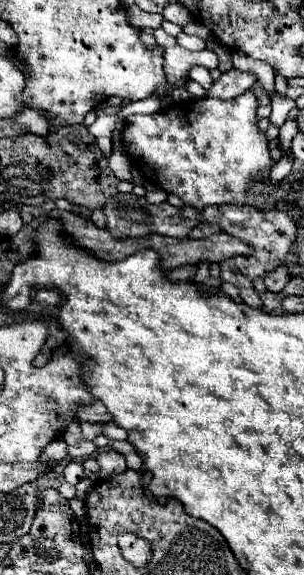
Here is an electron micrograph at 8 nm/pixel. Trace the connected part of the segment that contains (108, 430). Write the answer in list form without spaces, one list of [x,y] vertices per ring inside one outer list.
[[[106,421],[106,423],[98,423],[98,425],[100,425],[104,437],[108,437],[108,439],[120,439],[120,441],[126,439],[126,431],[124,431],[122,427],[118,427],[118,425],[110,423],[110,421]]]

